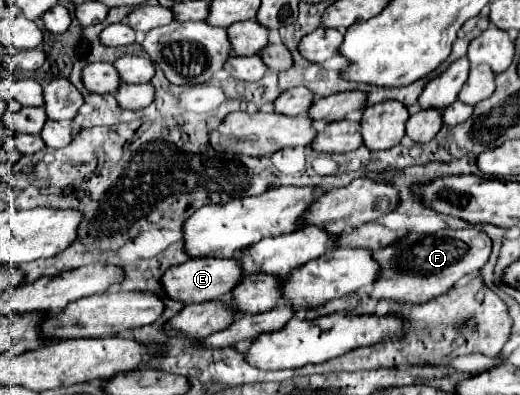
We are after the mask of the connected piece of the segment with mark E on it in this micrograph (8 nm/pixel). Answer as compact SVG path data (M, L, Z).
M190 259L182 265L174 265L166 269L160 283L164 287L166 297L180 301L182 305L188 303L204 303L220 299L222 295L230 293L236 287L236 281L240 281L240 269L236 269L236 259Z

